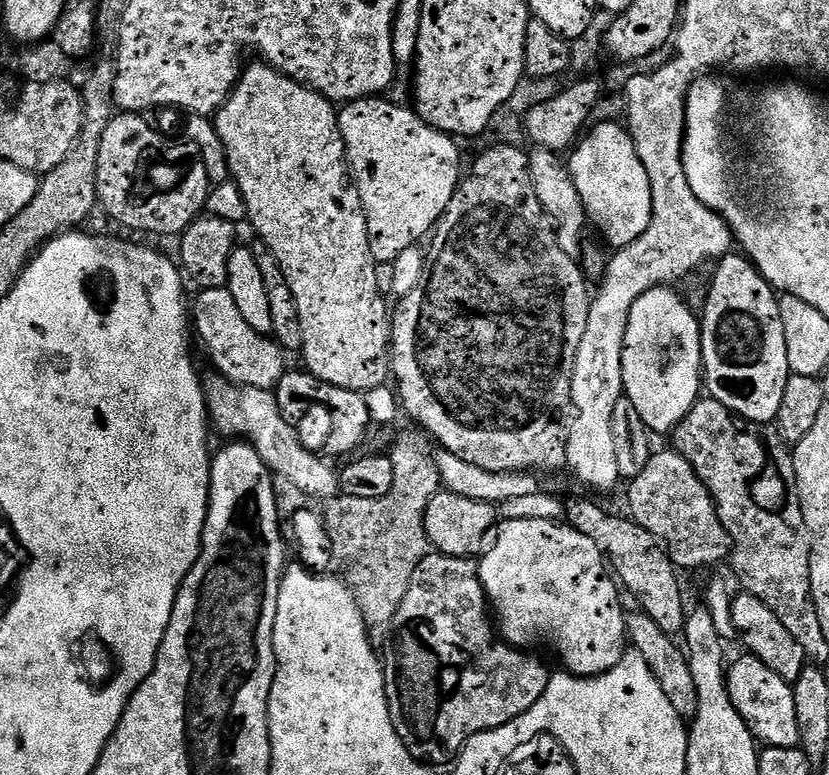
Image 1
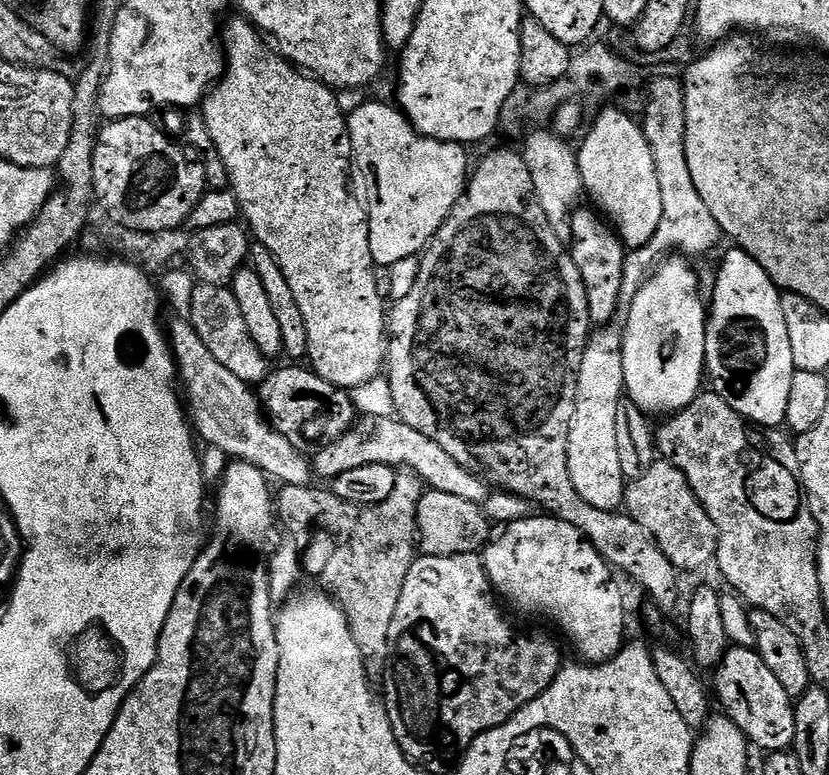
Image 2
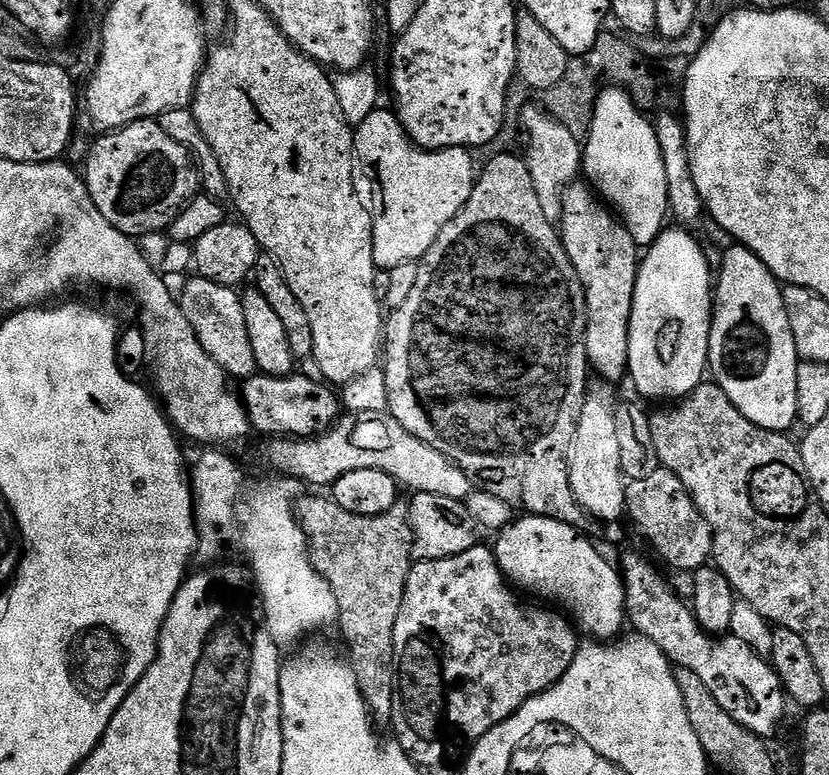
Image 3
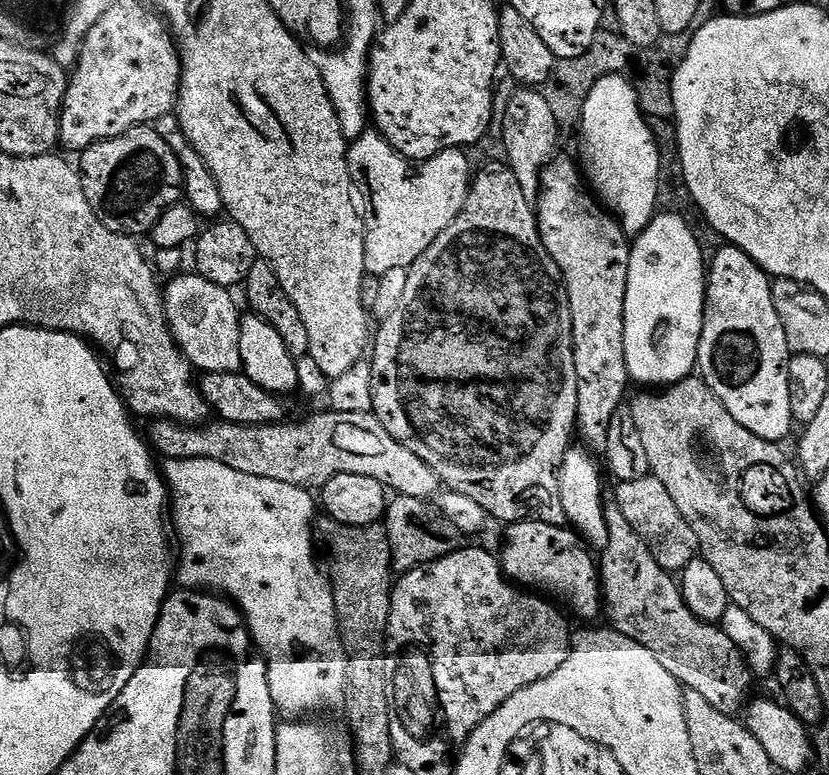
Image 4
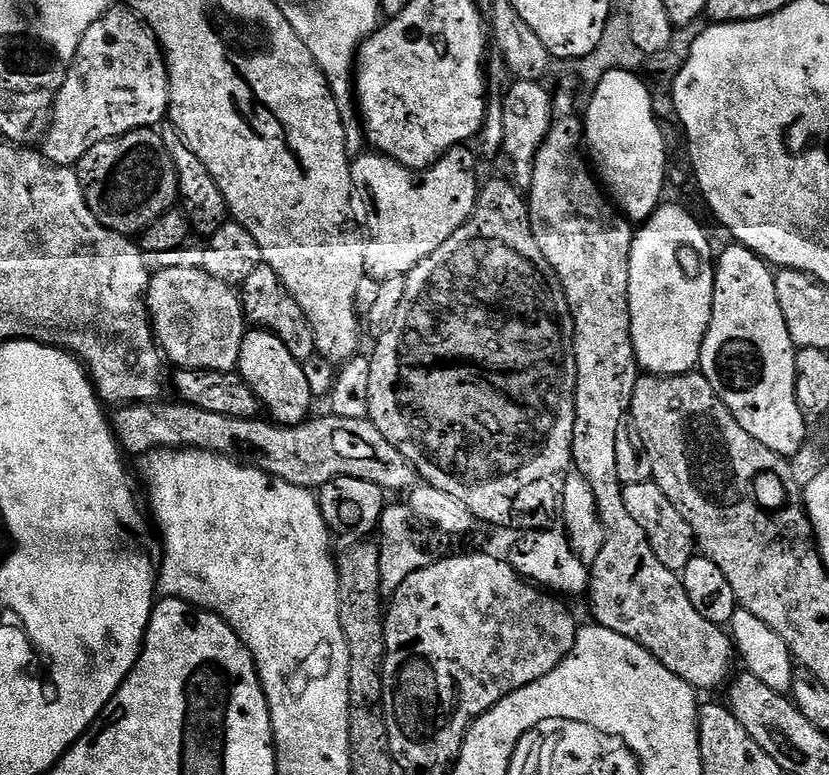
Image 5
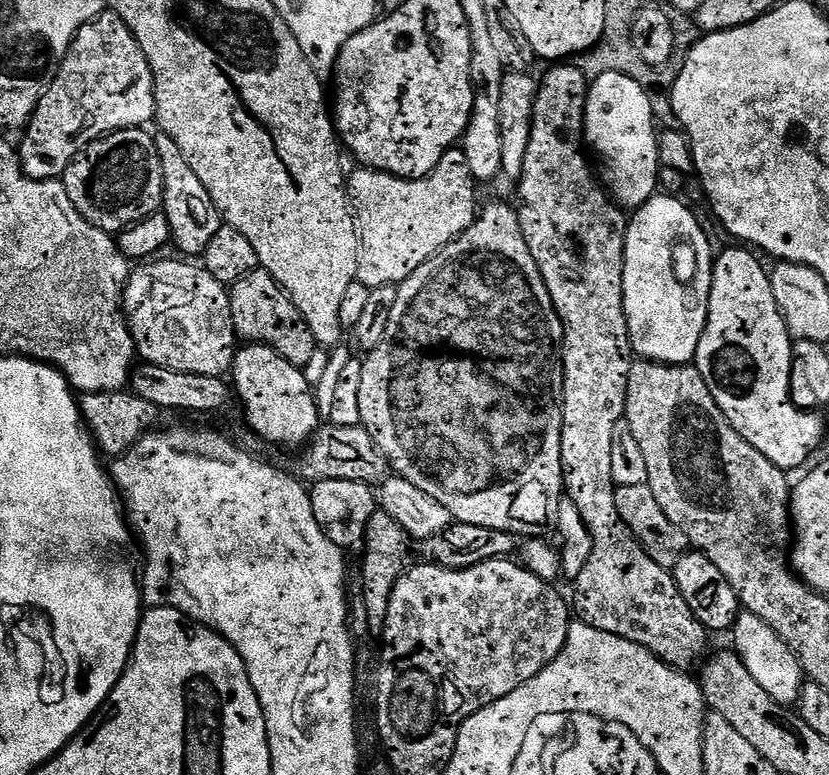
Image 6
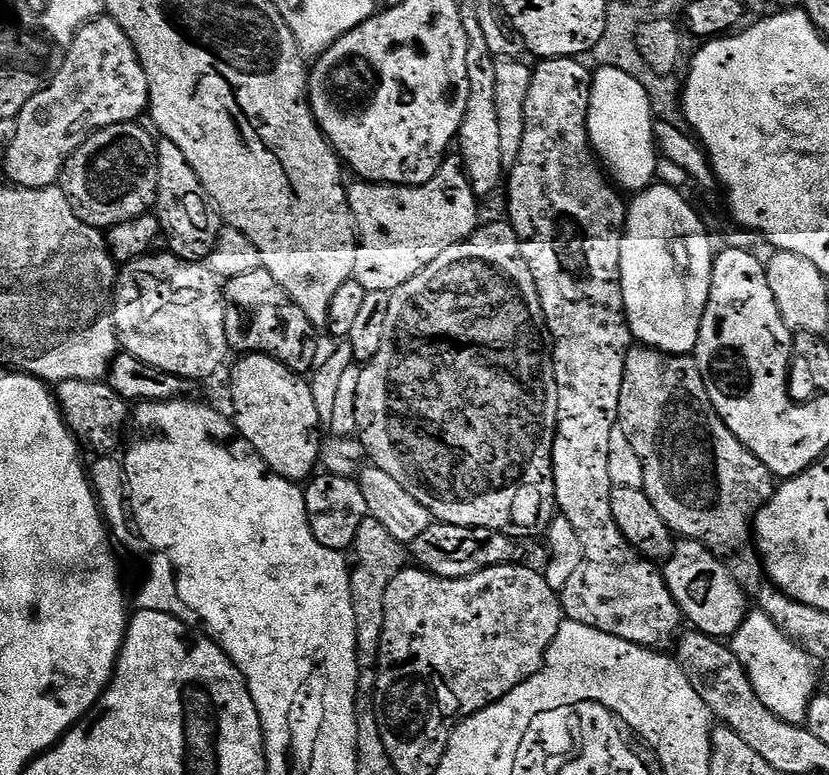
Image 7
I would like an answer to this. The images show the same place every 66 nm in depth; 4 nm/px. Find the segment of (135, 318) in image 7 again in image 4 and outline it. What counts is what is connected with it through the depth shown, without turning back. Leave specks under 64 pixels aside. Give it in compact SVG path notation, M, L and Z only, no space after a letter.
M176 276L169 282L168 288L163 289L162 303L164 305L164 318L168 323L168 330L172 339L176 341L181 355L188 359L193 369L201 373L208 372L240 372L240 321L241 313L236 313L236 304L232 301L233 293L229 289L210 282L204 276Z

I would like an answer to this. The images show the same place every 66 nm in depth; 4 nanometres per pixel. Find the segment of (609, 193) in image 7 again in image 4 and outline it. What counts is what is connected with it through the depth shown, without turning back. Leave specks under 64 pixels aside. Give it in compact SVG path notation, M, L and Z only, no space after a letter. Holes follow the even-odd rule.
M560 154L548 161L540 172L535 209L544 249L559 266L568 292L578 370L578 436L584 439L583 447L589 453L597 454L607 449L609 424L625 403L624 391L630 385L624 357L624 307L632 244L620 221L590 194L573 160ZM605 503L604 517L608 523L608 545L599 553L598 575L602 608L606 616L608 612L607 623L623 636L649 648L675 680L685 689L693 688L710 707L717 708L717 713L735 717L745 707L754 679L740 649L723 627L699 620L688 609L673 573L654 562L616 503Z

